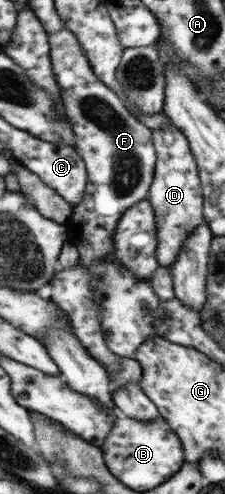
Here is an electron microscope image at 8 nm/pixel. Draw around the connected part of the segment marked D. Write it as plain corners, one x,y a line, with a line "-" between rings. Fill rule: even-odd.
172,124
166,125
152,131
152,142
156,147
157,161
145,199
156,214
157,263
170,270
182,243
203,223
204,198
199,169
185,134

